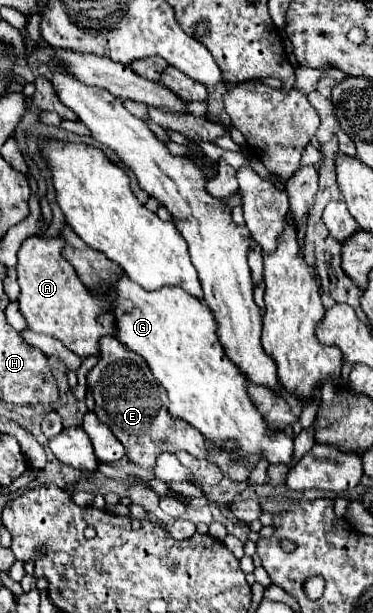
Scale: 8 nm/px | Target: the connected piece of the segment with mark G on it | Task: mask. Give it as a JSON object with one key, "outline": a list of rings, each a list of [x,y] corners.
{"outline":[[[125,275],[91,295],[115,317],[115,337],[127,349],[139,353],[149,363],[153,377],[167,389],[173,417],[185,419],[209,441],[235,439],[241,445],[235,457],[261,453],[269,463],[291,461],[293,439],[285,433],[267,431],[263,417],[247,395],[247,379],[227,357],[217,337],[213,313],[203,301],[177,287],[145,291]]]}

